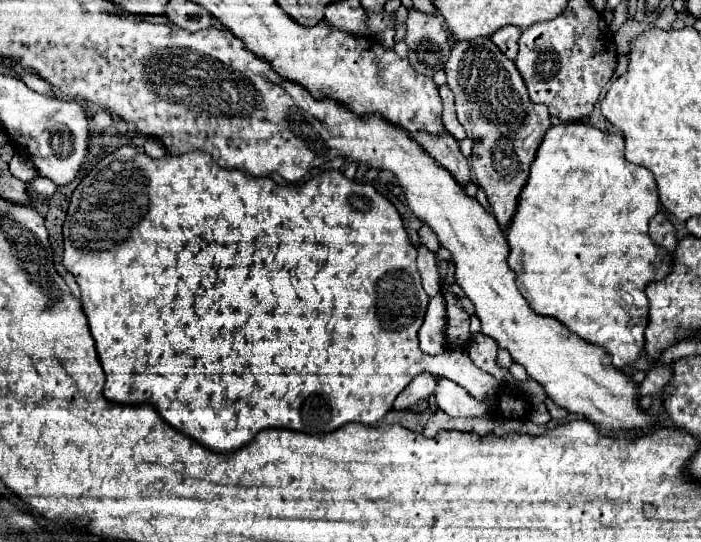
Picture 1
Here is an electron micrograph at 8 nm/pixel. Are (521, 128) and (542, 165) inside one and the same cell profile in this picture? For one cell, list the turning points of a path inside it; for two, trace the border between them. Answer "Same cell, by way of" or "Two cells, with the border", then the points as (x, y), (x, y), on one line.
Two cells, with the border (504, 229), (509, 225), (515, 213), (519, 194), (527, 183), (531, 164), (545, 137), (545, 132), (554, 122)

